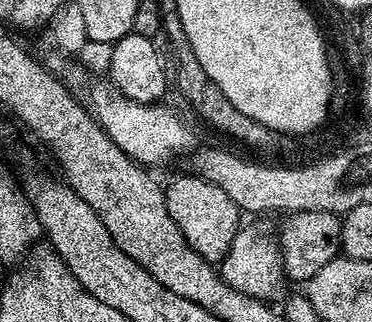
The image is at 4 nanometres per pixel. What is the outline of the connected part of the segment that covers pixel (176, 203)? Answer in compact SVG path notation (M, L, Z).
M185 174L179 179L172 180L170 184L165 184L168 213L180 227L180 232L187 238L188 245L200 257L206 258L213 265L221 264L222 258L230 252L230 246L238 232L240 212L232 197L224 193L224 189L212 185L207 179L201 179L196 174Z

